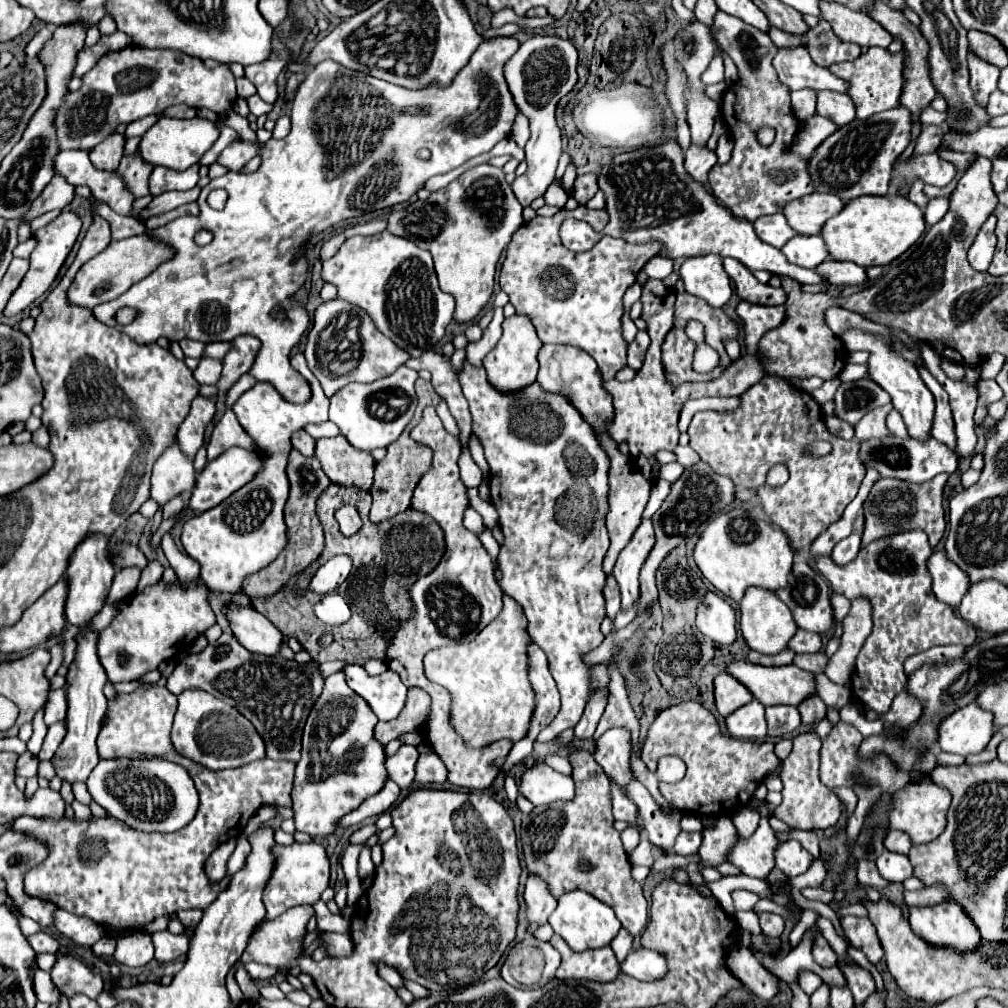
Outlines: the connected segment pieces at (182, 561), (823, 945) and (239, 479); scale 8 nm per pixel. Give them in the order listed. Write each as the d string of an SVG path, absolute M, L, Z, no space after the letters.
M169 533L163 535L161 549L163 549L169 565L173 567L173 571L177 573L179 579L189 581L189 579L193 579L193 577L199 577L199 563L197 563L193 557L181 553L181 549L175 545L175 541L171 539Z
M817 935L815 943L813 943L813 959L821 967L833 967L835 961L837 961L837 955L829 947L829 943L823 939L823 935Z
M231 447L229 451L225 451L219 459L213 459L207 463L207 467L197 475L191 499L189 499L189 507L195 513L203 513L215 505L219 505L221 501L225 501L231 493L235 493L237 489L241 489L245 483L249 483L257 471L261 471L263 459L259 459L259 455L245 451L241 447Z

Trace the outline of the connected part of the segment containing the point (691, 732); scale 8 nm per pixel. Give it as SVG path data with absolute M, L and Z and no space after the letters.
M687 701L663 709L649 727L641 751L649 771L657 769L657 761L663 755L681 757L687 765L687 773L677 783L661 783L661 795L687 813L707 817L733 815L741 807L747 807L763 777L773 773L781 763L773 753L771 741L739 741L723 735L711 711L707 711L697 701Z

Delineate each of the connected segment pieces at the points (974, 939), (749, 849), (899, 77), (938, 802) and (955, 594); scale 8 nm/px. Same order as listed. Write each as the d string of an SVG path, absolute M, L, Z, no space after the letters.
M939 903L931 907L909 907L909 923L915 935L933 947L951 949L961 955L981 947L981 937L973 921L957 903Z
M761 817L755 835L749 839L741 839L741 835L737 835L737 843L729 853L729 861L745 875L765 879L775 865L773 851L777 845L779 841L769 825L769 817Z
M869 47L867 53L859 55L859 59L849 61L849 63L835 63L829 67L829 71L833 71L833 75L847 79L849 83L849 97L853 99L855 107L857 107L857 117L865 119L873 113L879 111L887 111L893 107L899 107L899 95L901 95L901 87L903 87L903 59L905 55L891 55L889 51L881 49L881 47Z
M931 779L919 781L919 783L909 783L895 795L895 803L893 803L893 811L891 811L891 829L909 833L914 845L928 843L933 837L939 837L941 831L945 829L949 803L951 803L949 791L943 791L941 787L931 783Z
M935 551L929 557L929 575L933 579L933 593L939 601L957 607L969 589L969 577L953 565L943 551Z

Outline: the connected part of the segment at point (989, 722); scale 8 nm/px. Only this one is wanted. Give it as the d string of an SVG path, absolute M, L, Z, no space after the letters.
M971 703L949 715L939 727L939 747L941 751L955 755L975 755L985 749L993 737L993 713Z

